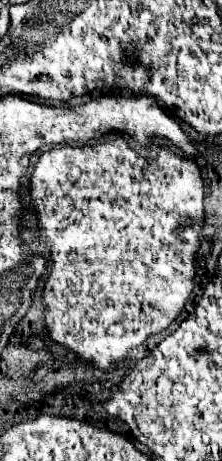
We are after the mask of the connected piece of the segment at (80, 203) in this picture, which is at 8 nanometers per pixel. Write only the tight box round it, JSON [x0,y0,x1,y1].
[31,138,203,370]

